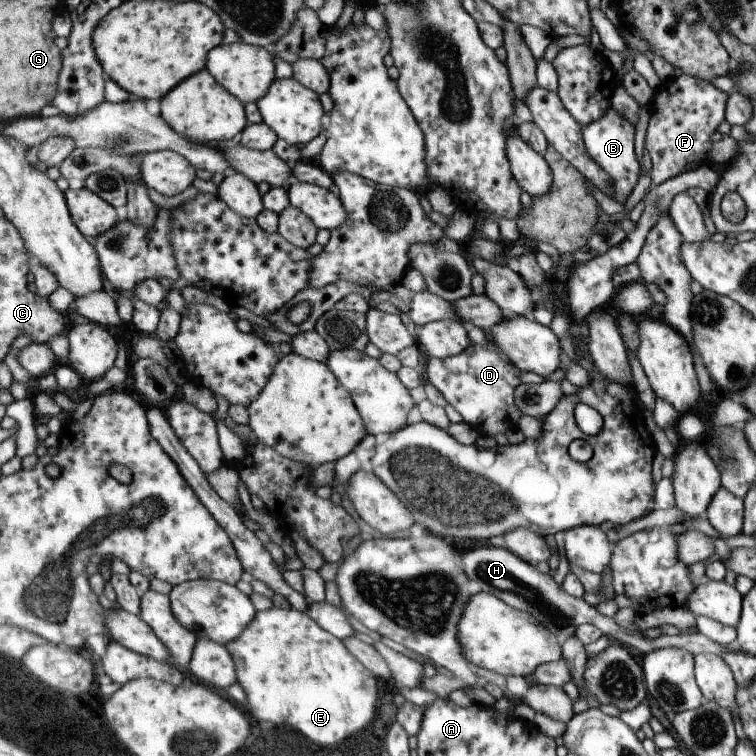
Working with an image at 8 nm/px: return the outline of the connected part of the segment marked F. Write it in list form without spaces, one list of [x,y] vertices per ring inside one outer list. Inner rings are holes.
[[[685,74],[662,83],[649,105],[650,120],[645,137],[645,146],[653,164],[650,175],[654,186],[683,173],[687,164],[712,163],[708,157],[711,134],[723,120],[723,106],[727,100],[728,94],[713,88],[709,81]]]

